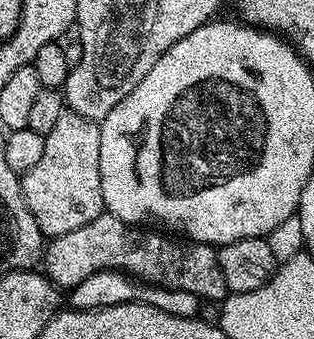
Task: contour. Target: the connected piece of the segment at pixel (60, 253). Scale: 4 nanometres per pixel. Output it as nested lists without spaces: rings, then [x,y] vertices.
[[[109,212],[96,216],[96,220],[84,224],[84,228],[76,228],[76,232],[50,238],[44,250],[44,266],[45,262],[46,277],[66,292],[93,273],[118,270],[139,282],[180,288],[180,292],[192,292],[199,300],[206,301],[207,298],[214,304],[221,303],[228,293],[215,247],[207,242],[183,240],[154,228],[143,228],[120,220]]]

